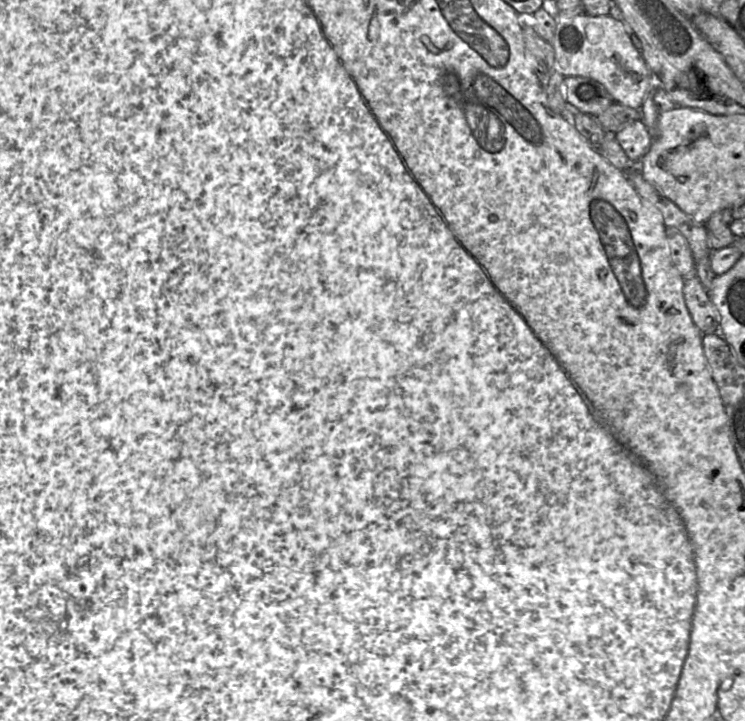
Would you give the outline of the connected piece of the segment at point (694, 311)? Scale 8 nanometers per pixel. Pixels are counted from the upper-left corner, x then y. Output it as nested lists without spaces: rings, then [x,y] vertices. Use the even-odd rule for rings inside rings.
[[[696,275],[685,278],[683,293],[692,320],[702,334],[721,333],[721,316]]]

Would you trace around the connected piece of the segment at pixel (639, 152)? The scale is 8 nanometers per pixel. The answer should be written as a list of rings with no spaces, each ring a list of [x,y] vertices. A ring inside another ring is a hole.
[[[642,119],[624,126],[614,137],[632,163],[639,163],[649,151],[653,140]]]

